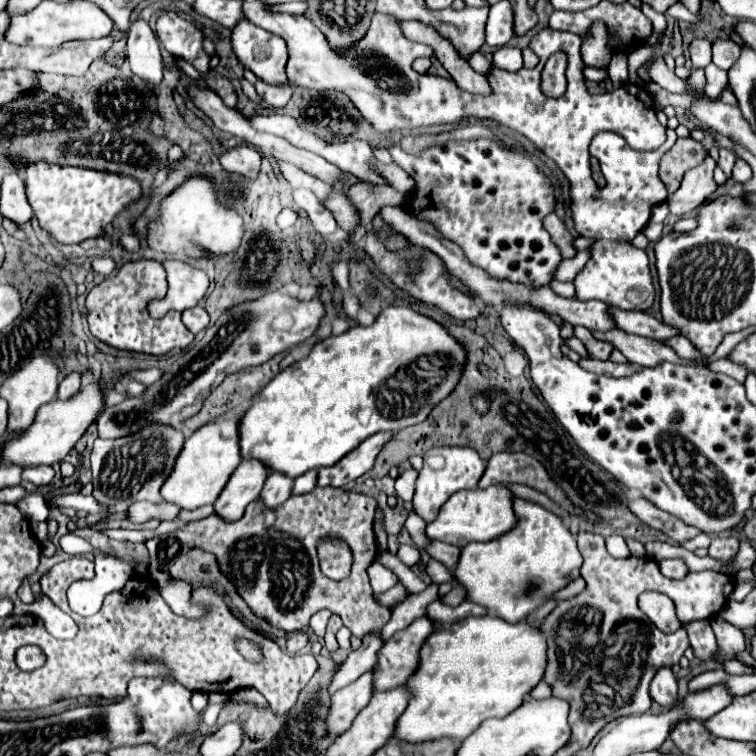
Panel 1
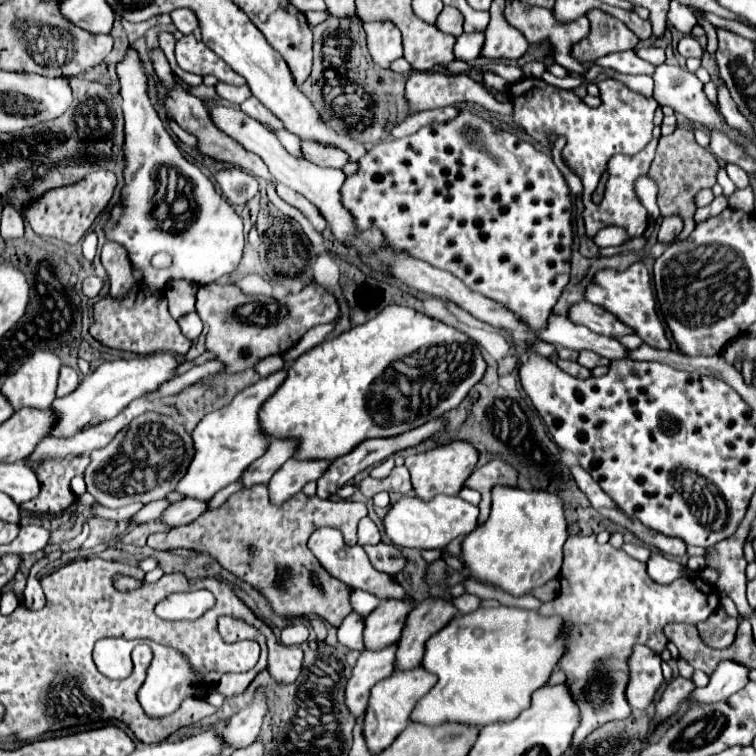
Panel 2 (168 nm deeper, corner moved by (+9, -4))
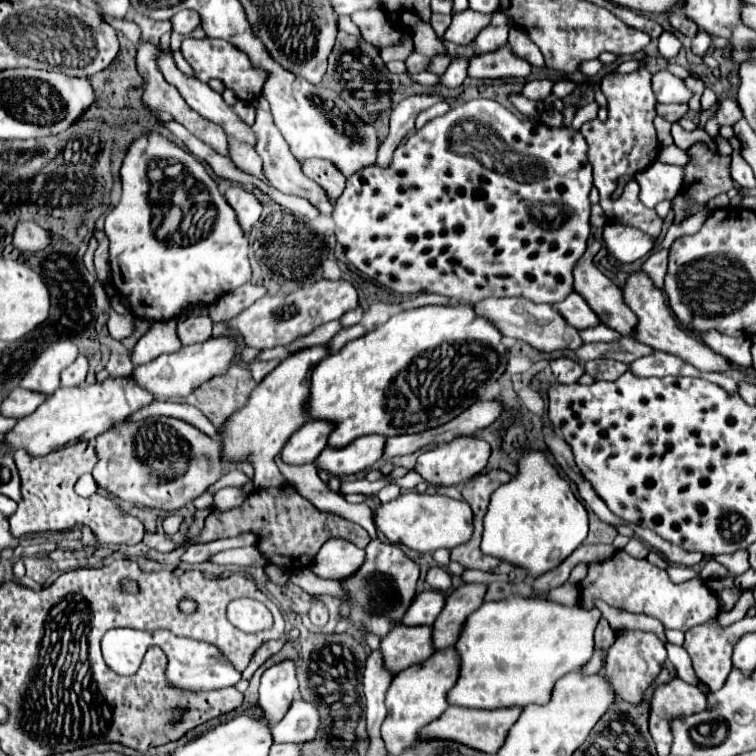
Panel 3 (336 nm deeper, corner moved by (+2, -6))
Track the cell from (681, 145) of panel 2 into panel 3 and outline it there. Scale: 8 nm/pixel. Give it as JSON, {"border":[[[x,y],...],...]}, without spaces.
{"border":[[[696,142],[686,152],[690,156],[690,162],[684,166],[684,184],[682,184],[680,194],[672,198],[674,224],[682,224],[686,220],[686,212],[688,212],[690,204],[706,206],[710,198],[734,188],[734,180],[730,176],[730,160],[732,160],[730,156],[722,156],[722,154],[712,152],[706,142]]]}

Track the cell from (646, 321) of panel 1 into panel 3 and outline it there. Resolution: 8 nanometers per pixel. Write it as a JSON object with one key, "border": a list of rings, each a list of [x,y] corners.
{"border":[[[572,292],[566,300],[554,304],[558,312],[562,312],[562,316],[566,318],[566,322],[578,330],[586,330],[586,328],[594,328],[600,324],[598,314],[594,314],[594,310],[586,304],[586,300]]]}

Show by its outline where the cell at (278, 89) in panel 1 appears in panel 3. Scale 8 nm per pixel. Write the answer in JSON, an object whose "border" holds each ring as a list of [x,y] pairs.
{"border":[[[260,110],[260,112],[256,114],[254,132],[258,134],[256,152],[258,152],[258,154],[262,156],[262,160],[264,160],[264,174],[266,174],[266,178],[272,182],[272,186],[274,186],[276,190],[280,190],[282,194],[292,194],[292,196],[306,198],[308,202],[312,202],[312,206],[318,208],[320,214],[330,216],[330,214],[332,214],[332,202],[330,202],[330,198],[326,196],[324,188],[320,188],[316,182],[312,182],[310,178],[306,178],[306,176],[302,174],[298,160],[290,154],[290,146],[288,146],[288,142],[282,138],[282,132],[274,126],[274,120],[272,120],[272,114],[270,114],[270,112]]]}

